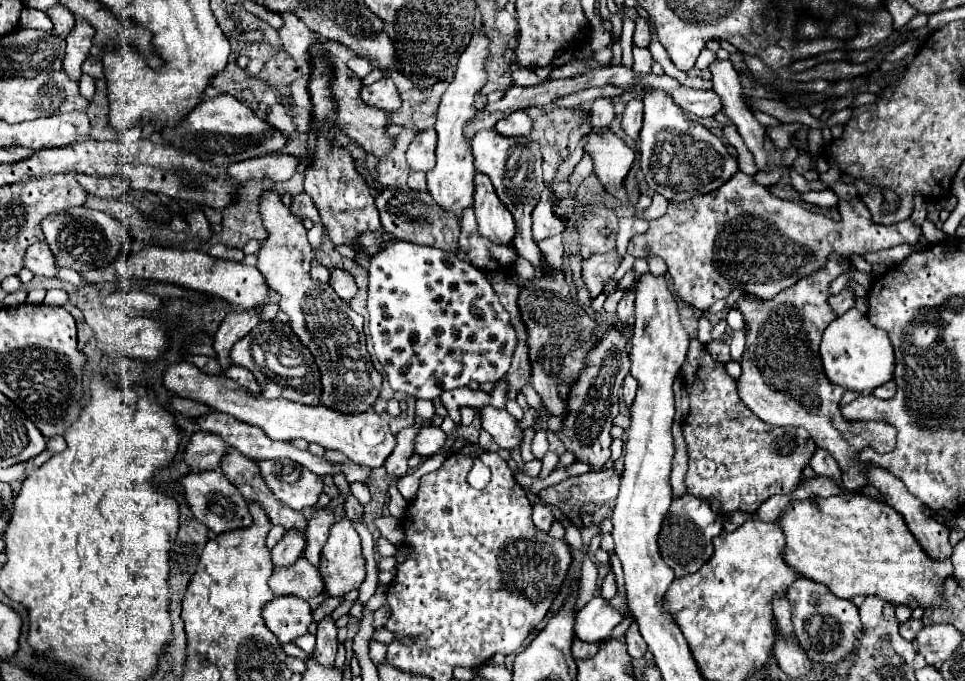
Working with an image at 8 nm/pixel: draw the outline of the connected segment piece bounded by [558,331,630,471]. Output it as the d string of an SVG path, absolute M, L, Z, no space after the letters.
M610 331L594 353L590 353L590 361L586 361L586 369L580 373L578 385L574 385L570 393L568 417L564 419L562 433L558 435L566 445L566 451L574 453L576 461L588 463L592 471L600 471L610 459L610 443L612 443L612 421L618 415L620 403L620 387L624 377L630 373L630 359L626 357L626 337L620 331Z

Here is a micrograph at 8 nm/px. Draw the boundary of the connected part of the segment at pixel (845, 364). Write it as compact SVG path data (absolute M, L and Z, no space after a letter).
M856 307L826 327L820 343L820 355L828 381L848 391L868 395L894 377L894 347L888 333L884 329L876 329Z

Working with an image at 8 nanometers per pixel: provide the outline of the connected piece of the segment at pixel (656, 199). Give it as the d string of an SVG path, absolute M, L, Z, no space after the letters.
M656 193L652 197L652 205L648 209L644 209L642 213L636 213L636 217L644 219L644 221L654 221L654 219L658 219L658 217L662 217L666 213L666 207L668 207L668 199Z

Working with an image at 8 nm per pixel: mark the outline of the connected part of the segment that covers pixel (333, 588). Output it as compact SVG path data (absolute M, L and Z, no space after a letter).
M348 519L332 525L320 557L320 575L330 595L342 597L364 581L364 557L360 537Z

